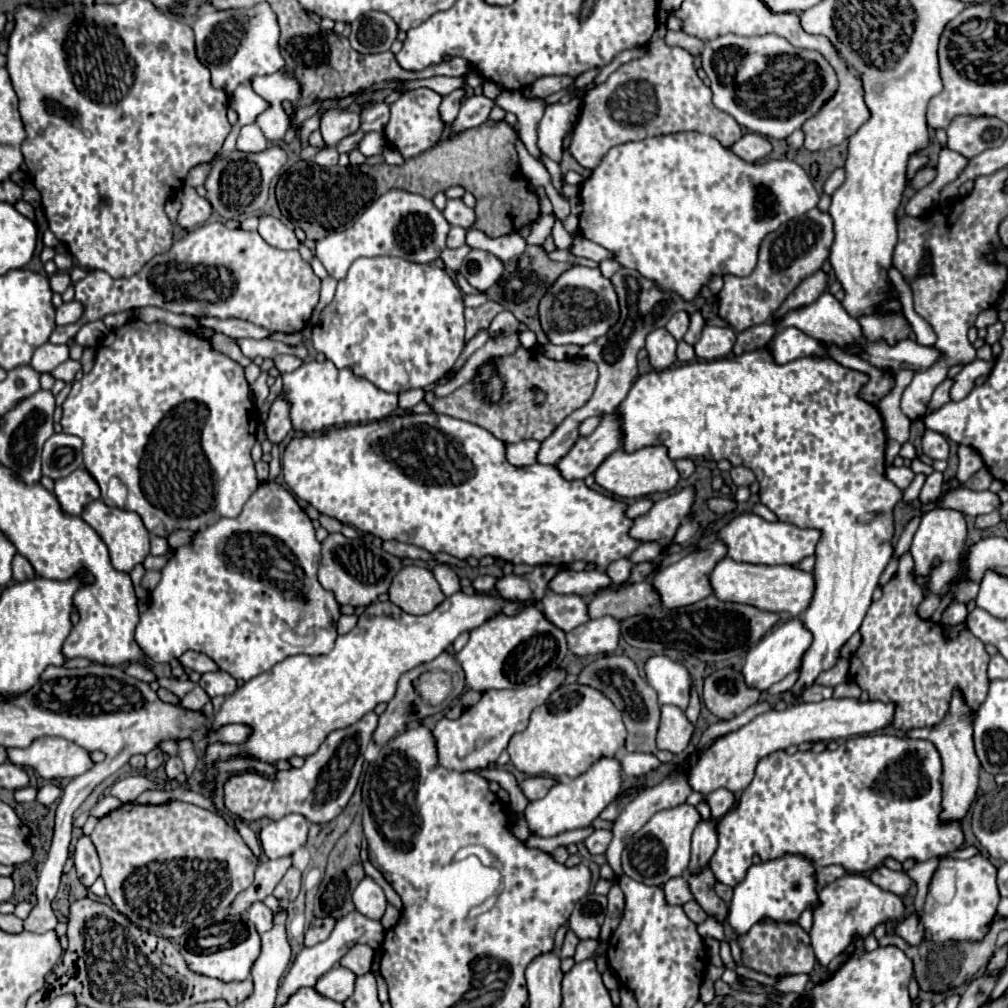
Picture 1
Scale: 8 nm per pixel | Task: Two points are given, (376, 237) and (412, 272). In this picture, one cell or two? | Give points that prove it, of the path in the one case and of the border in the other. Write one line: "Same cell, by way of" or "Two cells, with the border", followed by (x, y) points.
Two cells, with the border (338, 281), (346, 277), (350, 266), (361, 257), (395, 256), (422, 264), (438, 262)

